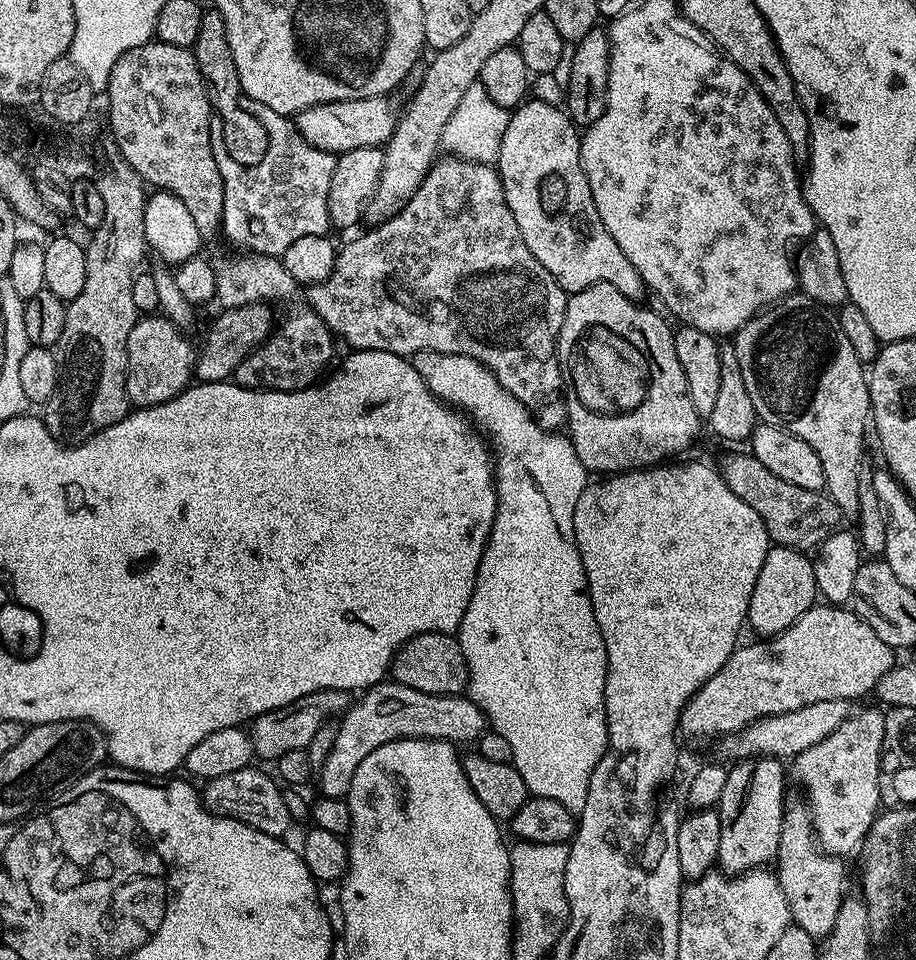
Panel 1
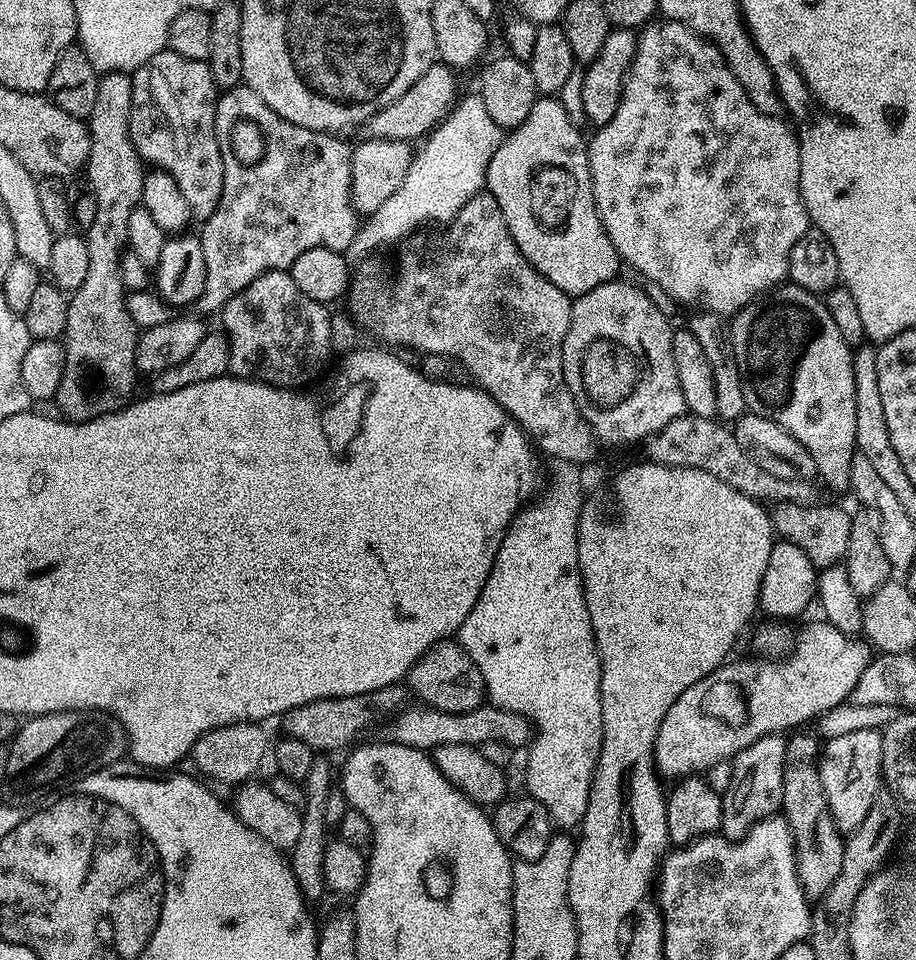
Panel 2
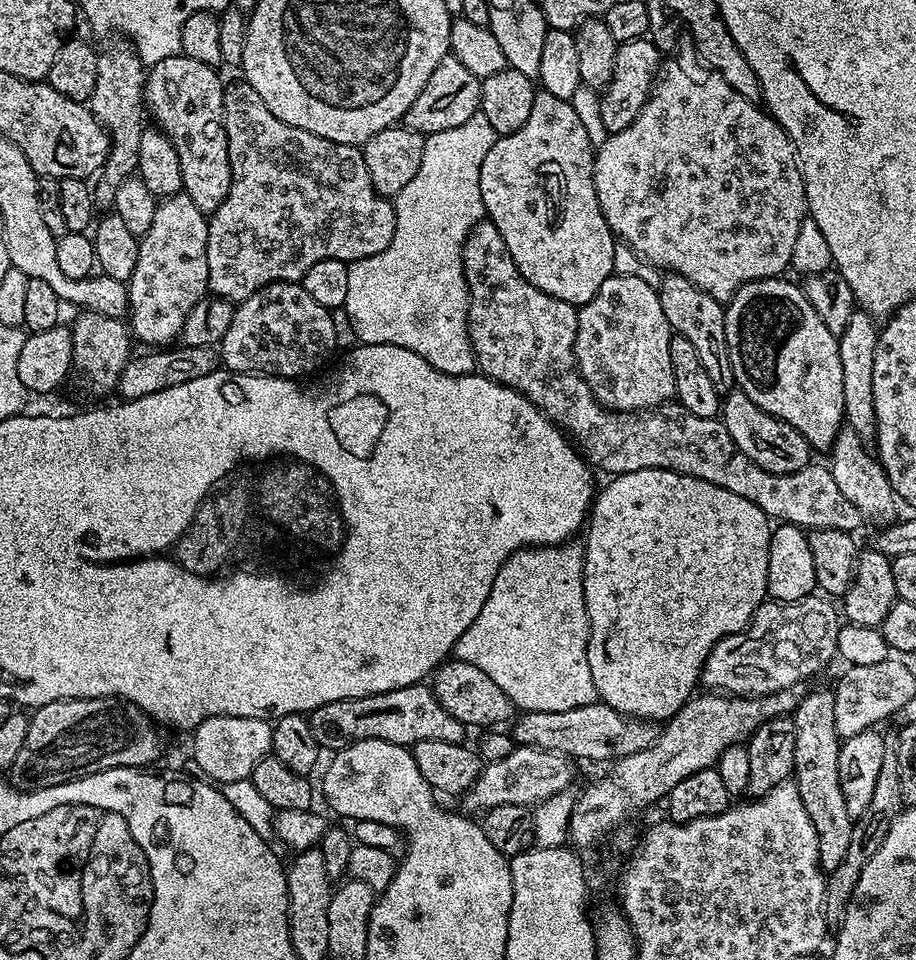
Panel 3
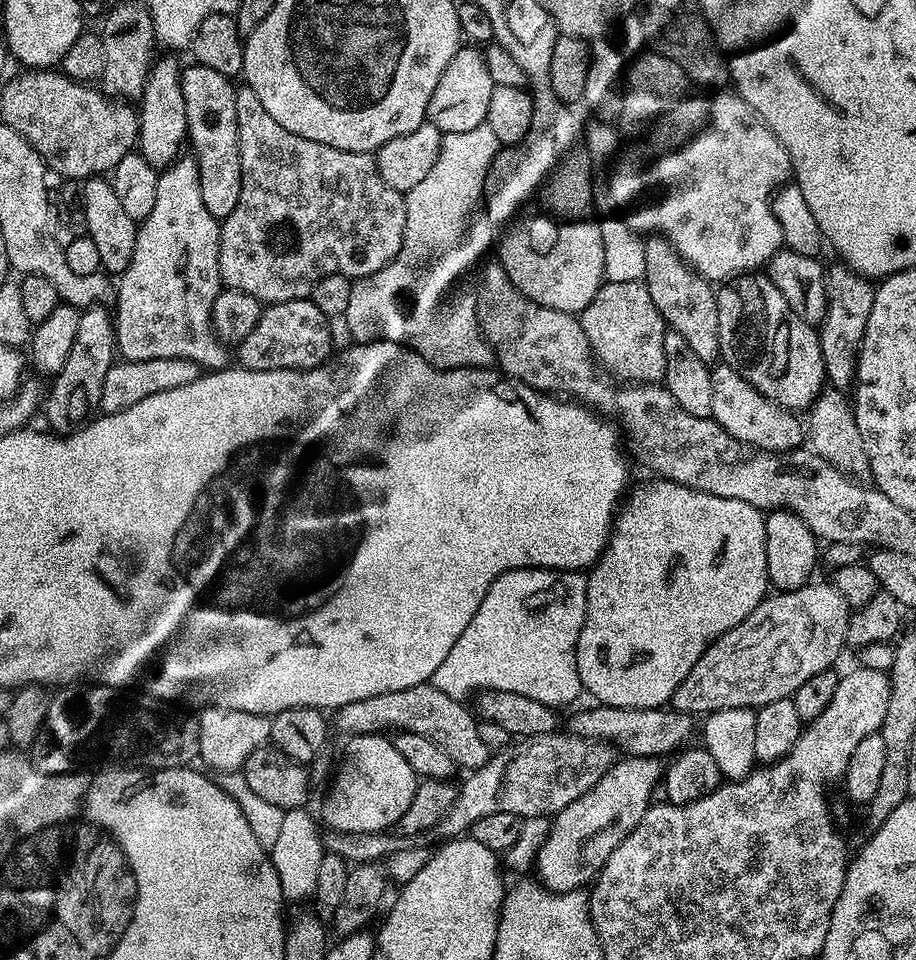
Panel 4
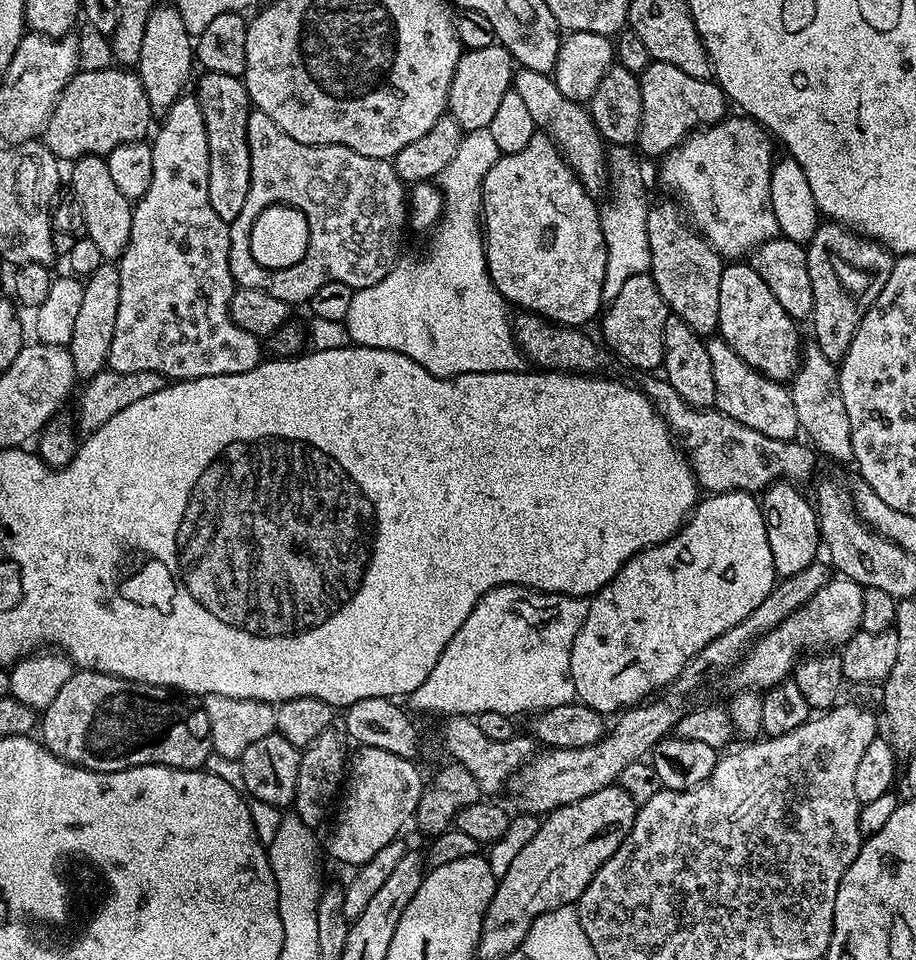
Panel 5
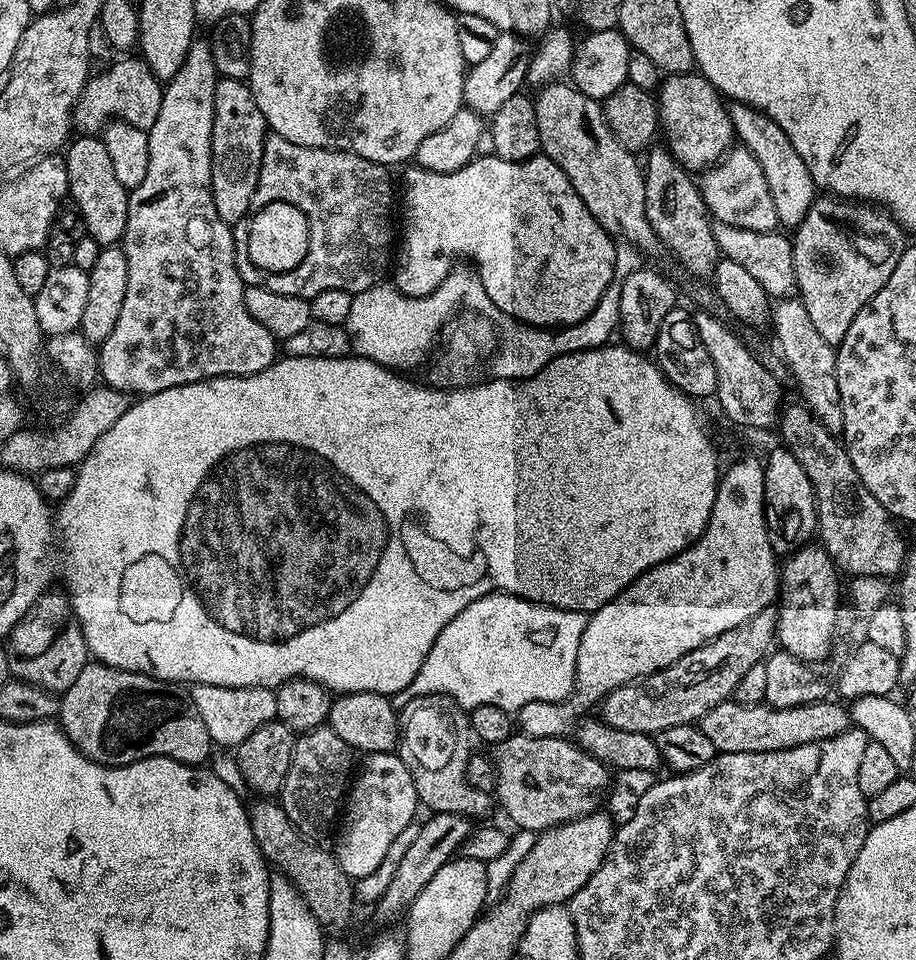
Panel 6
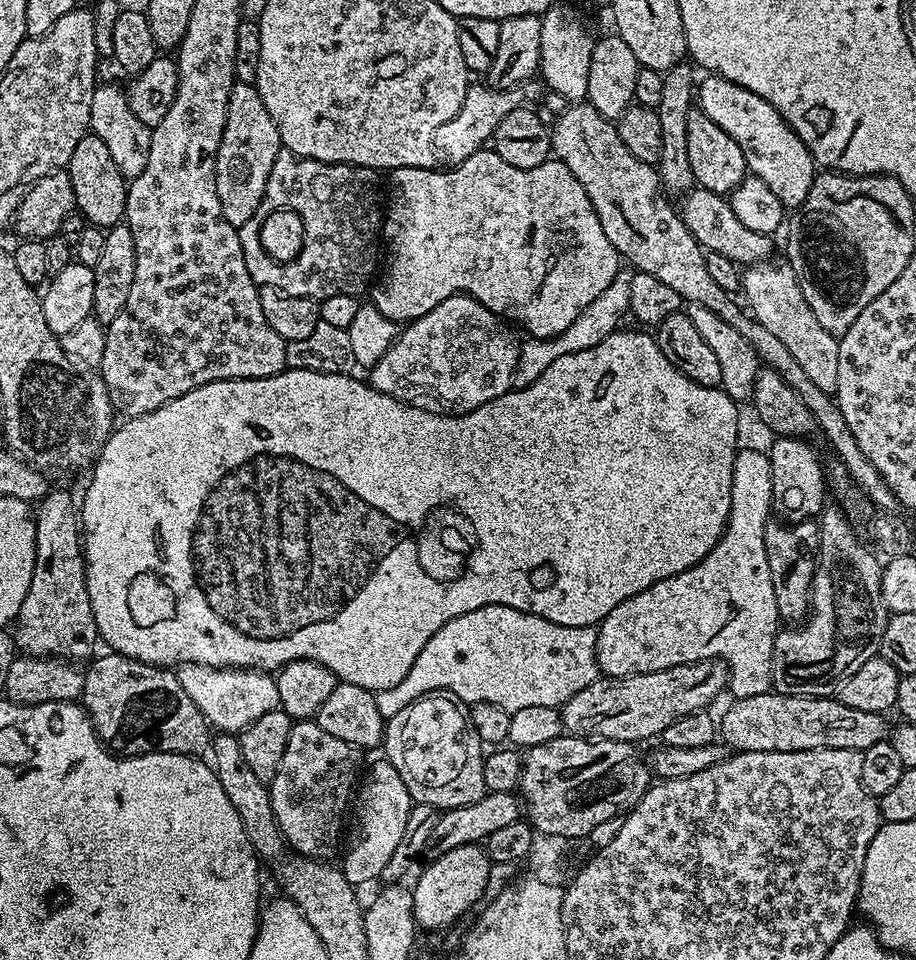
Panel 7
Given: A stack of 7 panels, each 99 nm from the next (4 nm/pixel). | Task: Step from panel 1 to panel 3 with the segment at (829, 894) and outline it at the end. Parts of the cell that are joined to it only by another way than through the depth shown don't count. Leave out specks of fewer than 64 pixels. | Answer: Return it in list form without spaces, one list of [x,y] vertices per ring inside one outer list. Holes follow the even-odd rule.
[[[831,687],[816,688],[813,692],[805,691],[795,712],[791,713],[794,722],[794,779],[798,794],[802,798],[802,806],[806,806],[806,814],[810,814],[810,822],[814,822],[820,846],[820,865],[826,872],[836,869],[838,863],[842,862],[843,855],[847,853],[854,819],[850,810],[846,810],[846,798],[842,798],[842,782],[838,770],[842,737],[838,734],[838,726],[834,722],[835,701],[836,694]]]

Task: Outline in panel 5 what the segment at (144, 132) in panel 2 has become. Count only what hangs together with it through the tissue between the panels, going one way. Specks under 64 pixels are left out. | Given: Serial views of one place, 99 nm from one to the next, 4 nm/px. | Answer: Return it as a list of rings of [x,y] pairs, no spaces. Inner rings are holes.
[[[205,71],[203,75],[200,81],[195,81],[197,84],[194,95],[198,106],[202,106],[202,122],[206,126],[206,142],[210,146],[210,206],[214,206],[214,214],[218,214],[222,222],[232,225],[246,203],[247,192],[250,191],[250,146],[246,138],[246,122],[254,108],[241,77],[210,71]]]

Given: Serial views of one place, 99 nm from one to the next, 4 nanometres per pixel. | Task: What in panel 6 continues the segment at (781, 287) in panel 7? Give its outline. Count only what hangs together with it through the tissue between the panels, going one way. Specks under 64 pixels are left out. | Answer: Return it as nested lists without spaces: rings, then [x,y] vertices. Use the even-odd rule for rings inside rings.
[[[780,298],[770,308],[770,328],[776,331],[778,351],[784,357],[791,379],[796,379],[796,388],[800,391],[799,399],[805,408],[809,408],[833,434],[844,431],[842,418],[842,398],[838,394],[838,374],[836,373],[836,348],[822,334],[814,322],[810,322],[810,314],[806,314],[806,306],[798,298]]]

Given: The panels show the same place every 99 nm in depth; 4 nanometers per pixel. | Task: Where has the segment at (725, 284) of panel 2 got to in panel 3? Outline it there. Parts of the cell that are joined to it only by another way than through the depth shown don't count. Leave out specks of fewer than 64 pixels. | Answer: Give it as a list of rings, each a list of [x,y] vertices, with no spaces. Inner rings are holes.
[[[685,46],[677,56],[672,56],[669,60],[667,57],[663,61],[660,71],[656,73],[652,92],[642,106],[638,118],[634,118],[634,122],[630,122],[626,130],[609,134],[595,149],[592,177],[598,206],[617,241],[632,248],[638,257],[648,261],[652,267],[665,273],[677,272],[682,278],[690,278],[690,282],[706,290],[710,298],[727,302],[744,284],[755,280],[768,280],[772,276],[783,277],[789,271],[794,254],[794,241],[798,239],[798,230],[806,219],[804,179],[800,173],[800,164],[796,161],[794,142],[783,126],[769,116],[759,103],[742,98],[742,94],[738,94],[738,90],[734,90],[734,86],[730,86],[730,82],[726,82],[722,74],[708,67],[691,46]]]

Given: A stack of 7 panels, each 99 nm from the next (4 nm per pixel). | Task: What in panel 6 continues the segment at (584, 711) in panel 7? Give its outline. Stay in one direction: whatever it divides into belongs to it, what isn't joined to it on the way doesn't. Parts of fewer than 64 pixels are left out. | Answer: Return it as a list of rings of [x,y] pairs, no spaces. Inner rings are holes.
[[[766,607],[747,624],[724,631],[702,646],[685,652],[678,662],[616,688],[601,699],[598,705],[599,719],[618,730],[649,734],[661,732],[670,726],[696,724],[706,710],[714,710],[714,706],[729,699],[747,671],[771,653],[776,642],[776,613],[773,607]]]

